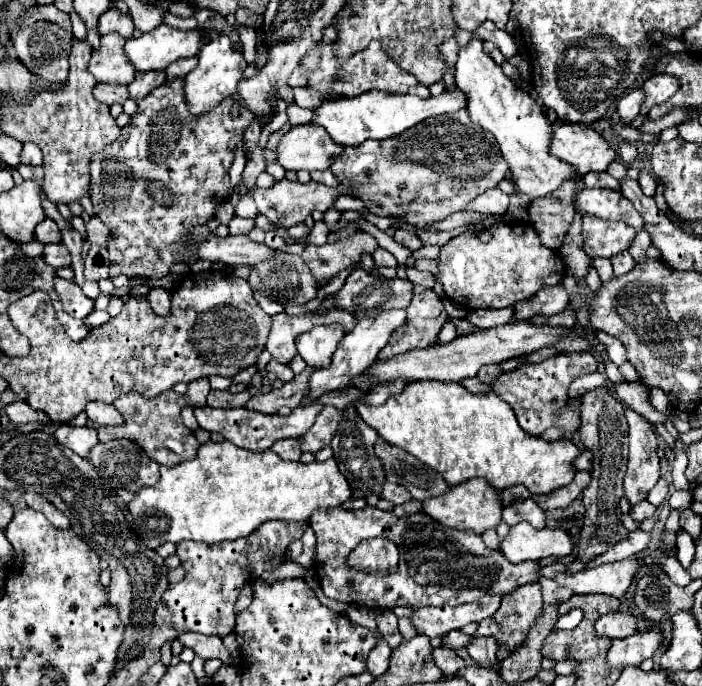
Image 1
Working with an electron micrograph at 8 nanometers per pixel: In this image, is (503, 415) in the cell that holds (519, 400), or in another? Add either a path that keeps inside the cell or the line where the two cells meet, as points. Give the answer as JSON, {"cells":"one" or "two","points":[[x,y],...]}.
{"cells":"two","points":[[492,392],[510,404],[510,407],[512,407],[516,414],[520,427],[526,433],[540,436]]}

